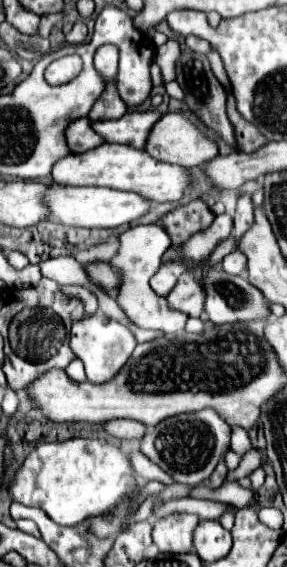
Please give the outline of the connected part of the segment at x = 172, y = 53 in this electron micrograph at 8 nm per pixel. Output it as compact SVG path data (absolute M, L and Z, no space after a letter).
M168 40L165 44L157 47L154 62L159 65L161 69L164 84L175 79L176 62L180 54L180 45L174 40Z

